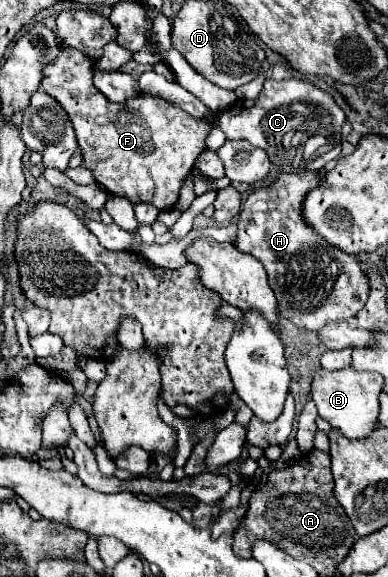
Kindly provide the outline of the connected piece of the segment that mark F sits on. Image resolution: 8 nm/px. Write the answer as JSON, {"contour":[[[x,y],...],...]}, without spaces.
{"contour":[[[64,48],[56,56],[56,60],[44,68],[42,78],[42,90],[58,100],[58,104],[72,120],[76,140],[84,152],[84,166],[92,170],[96,182],[110,194],[126,196],[130,202],[146,202],[156,206],[158,210],[174,208],[174,204],[178,202],[180,184],[192,172],[196,156],[200,156],[206,148],[204,140],[214,124],[210,120],[194,118],[182,108],[150,94],[140,94],[126,104],[112,104],[110,100],[106,100],[106,96],[102,96],[102,92],[98,92],[98,88],[94,88],[92,76],[94,72],[90,70],[90,58],[86,58],[78,50]]]}

